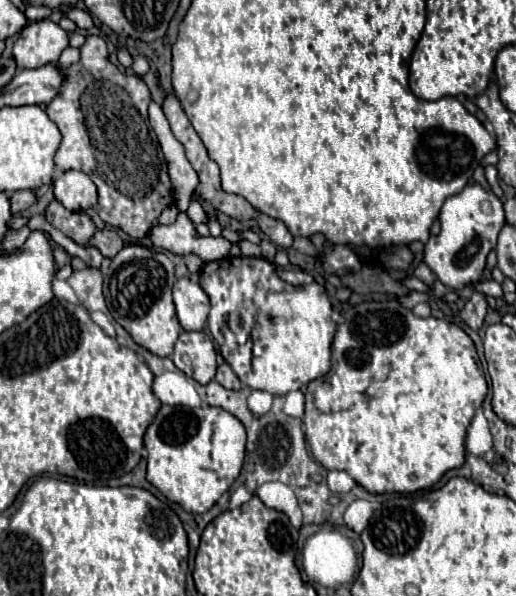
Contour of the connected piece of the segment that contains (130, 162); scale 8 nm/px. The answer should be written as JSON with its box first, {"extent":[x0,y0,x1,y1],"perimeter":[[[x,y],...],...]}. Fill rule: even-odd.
{"extent":[47,35,175,239],"perimeter":[[[91,35],[81,47],[81,59],[71,65],[71,69],[67,69],[67,79],[59,95],[47,105],[49,119],[59,127],[63,135],[63,141],[55,153],[57,169],[75,169],[93,175],[97,165],[97,213],[105,223],[125,231],[133,239],[143,239],[151,229],[153,221],[161,215],[161,211],[175,205],[175,195],[171,191],[171,181],[167,173],[167,161],[161,155],[157,135],[141,113],[145,111],[145,103],[147,107],[151,103],[151,93],[145,81],[137,75],[135,81],[133,77],[123,75],[109,61],[105,41],[99,35]],[[131,91],[135,91],[135,105]]]}

